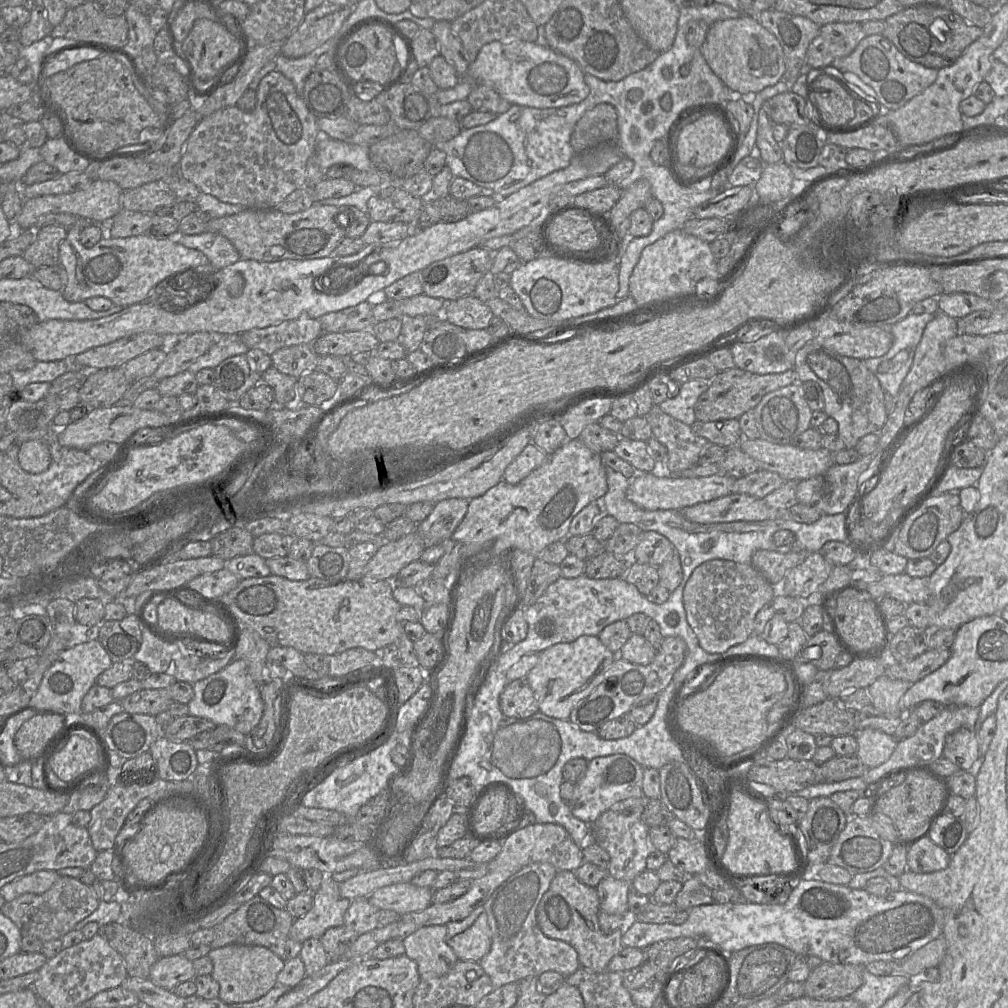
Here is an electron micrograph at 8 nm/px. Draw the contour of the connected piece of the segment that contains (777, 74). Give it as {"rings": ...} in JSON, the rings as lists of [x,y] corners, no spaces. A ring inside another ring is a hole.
{"rings":[[[741,15],[738,18],[719,20],[709,26],[701,53],[715,75],[733,95],[758,93],[783,79],[786,67],[783,49],[776,37],[758,21],[756,16]]]}

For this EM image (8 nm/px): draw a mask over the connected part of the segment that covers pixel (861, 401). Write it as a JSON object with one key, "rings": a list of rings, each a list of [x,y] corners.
{"rings":[[[813,340],[796,353],[794,370],[798,383],[814,381],[820,385],[825,399],[824,412],[838,423],[837,434],[846,449],[855,448],[862,437],[883,428],[888,417],[884,390],[876,375],[861,360],[841,356]]]}

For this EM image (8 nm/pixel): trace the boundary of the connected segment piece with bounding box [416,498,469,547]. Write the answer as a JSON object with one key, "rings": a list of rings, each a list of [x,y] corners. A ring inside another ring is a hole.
{"rings":[[[448,498],[434,504],[431,513],[416,526],[426,547],[451,537],[467,512],[468,502],[463,498]]]}

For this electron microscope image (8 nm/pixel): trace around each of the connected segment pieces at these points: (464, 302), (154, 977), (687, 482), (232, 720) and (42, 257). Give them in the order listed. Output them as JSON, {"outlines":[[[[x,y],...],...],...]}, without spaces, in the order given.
{"outlines":[[[[473,294],[446,302],[442,316],[465,329],[486,329],[494,317],[488,305]]],[[[183,954],[159,957],[149,974],[149,980],[153,984],[167,990],[173,990],[178,984],[194,978],[193,961]]],[[[662,469],[656,472],[637,473],[629,483],[626,497],[638,507],[654,510],[682,510],[702,502],[708,502],[732,494],[732,486],[736,479],[725,475],[716,474],[708,477],[685,478],[671,476]]],[[[242,659],[234,660],[219,672],[193,684],[194,697],[188,703],[189,715],[203,717],[215,725],[226,725],[242,734],[248,734],[263,715],[264,702],[260,686],[248,674],[246,662]]],[[[45,225],[37,230],[35,240],[22,256],[33,268],[53,266],[59,263],[59,245],[66,238],[67,229]]]]}

